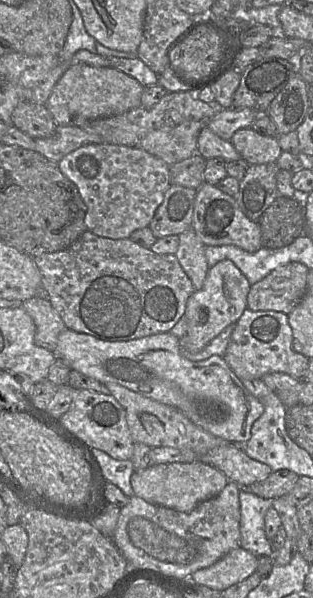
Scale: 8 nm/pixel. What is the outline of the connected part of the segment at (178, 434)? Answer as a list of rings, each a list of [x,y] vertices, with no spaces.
[[[116,383],[102,384],[125,409],[128,428],[134,443],[140,442],[151,448],[161,446],[187,448],[196,454],[205,454],[212,448],[230,443],[199,428],[174,407],[147,398]]]

